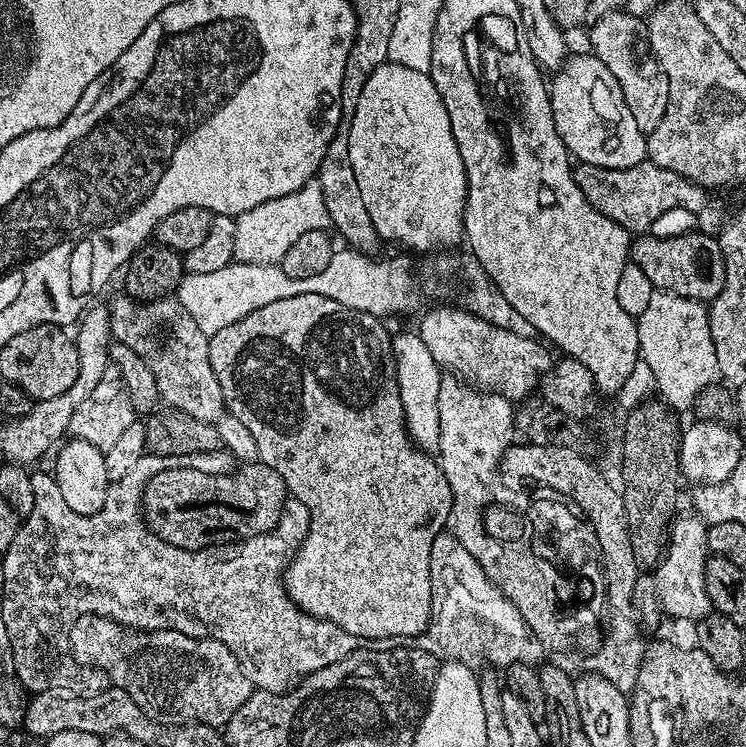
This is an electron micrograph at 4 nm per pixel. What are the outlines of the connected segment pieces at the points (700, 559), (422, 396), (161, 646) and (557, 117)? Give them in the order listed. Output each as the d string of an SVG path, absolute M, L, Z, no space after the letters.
M699 514L692 516L677 515L672 521L672 527L668 533L668 548L664 552L664 558L654 575L658 586L658 598L660 607L665 617L673 616L676 620L689 620L695 622L704 616L713 615L714 609L710 602L710 594L706 594L706 562L710 555L706 534L708 525Z
M415 331L400 332L391 337L390 347L396 363L398 378L398 394L402 396L404 421L408 427L408 435L413 444L422 452L436 452L438 446L438 390L442 369L434 362L434 354L426 347L426 342Z
M83 616L70 630L68 647L72 649L72 658L77 665L85 664L88 670L105 672L109 681L130 694L147 716L163 724L209 724L211 728L223 729L230 718L234 718L238 706L242 706L254 691L254 685L250 678L246 678L238 658L220 640L199 640L169 628L141 632L105 616Z
M590 52L571 55L549 85L555 129L568 153L581 164L628 169L647 159L647 135L640 131L618 80L606 64Z

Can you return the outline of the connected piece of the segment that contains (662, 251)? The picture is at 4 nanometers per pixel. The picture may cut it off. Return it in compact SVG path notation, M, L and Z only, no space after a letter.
M703 230L684 232L681 236L640 234L631 241L630 260L650 278L653 289L672 292L682 298L711 302L726 282L726 262L720 241Z

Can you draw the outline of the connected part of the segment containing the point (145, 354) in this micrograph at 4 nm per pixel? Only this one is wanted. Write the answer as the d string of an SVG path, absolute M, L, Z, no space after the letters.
M125 294L119 296L108 308L113 341L130 346L130 350L134 350L137 358L154 374L161 401L171 401L168 399L172 396L172 387L184 388L183 403L191 410L199 410L210 399L206 390L220 388L214 366L210 366L209 336L198 330L198 322L190 318L186 306L171 295L146 302L137 302Z

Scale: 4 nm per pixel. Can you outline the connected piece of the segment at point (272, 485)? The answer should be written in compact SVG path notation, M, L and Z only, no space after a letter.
M259 462L241 463L228 473L202 473L194 468L168 469L149 484L147 523L167 544L199 551L271 532L289 500L282 474Z

